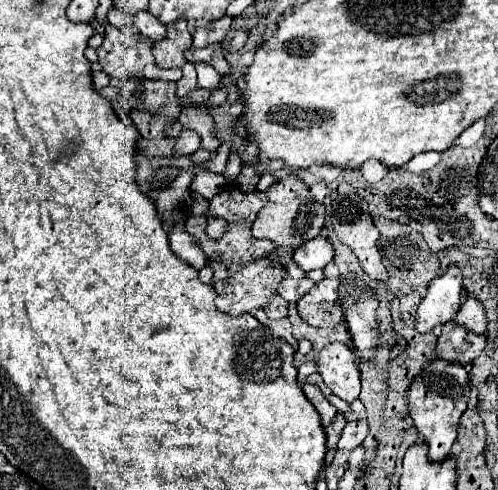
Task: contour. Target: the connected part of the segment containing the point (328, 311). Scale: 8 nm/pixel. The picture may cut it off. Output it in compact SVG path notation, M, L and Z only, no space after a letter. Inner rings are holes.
M322 279L298 301L298 315L312 327L332 327L344 321L336 303L340 279Z

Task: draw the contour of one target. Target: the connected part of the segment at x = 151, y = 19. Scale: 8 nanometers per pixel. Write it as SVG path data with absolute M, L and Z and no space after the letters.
M142 11L140 15L134 15L134 25L152 41L160 41L166 37L166 25L160 23L152 13Z

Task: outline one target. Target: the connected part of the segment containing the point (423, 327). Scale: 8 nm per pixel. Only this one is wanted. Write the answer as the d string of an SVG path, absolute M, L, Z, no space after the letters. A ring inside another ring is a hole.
M450 265L446 273L430 281L428 293L418 305L416 329L420 333L426 333L442 323L452 321L462 303L460 293L462 293L462 271L456 265Z

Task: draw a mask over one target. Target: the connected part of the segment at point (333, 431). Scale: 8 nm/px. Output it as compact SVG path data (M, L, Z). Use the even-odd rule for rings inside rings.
M336 415L336 419L324 429L326 431L326 447L328 447L328 453L324 457L324 467L328 467L332 463L332 459L334 459L334 455L336 455L336 443L340 439L340 433L342 433L344 425L346 425L344 417Z

